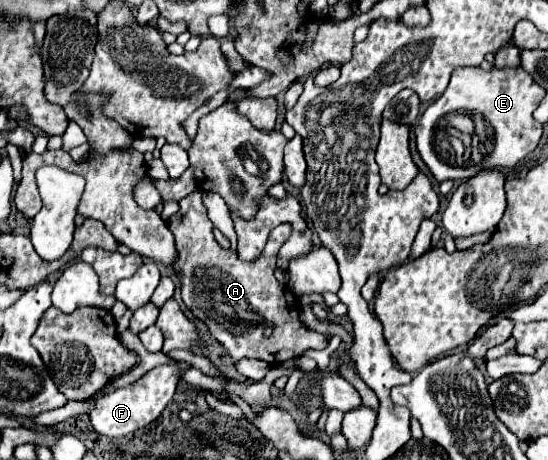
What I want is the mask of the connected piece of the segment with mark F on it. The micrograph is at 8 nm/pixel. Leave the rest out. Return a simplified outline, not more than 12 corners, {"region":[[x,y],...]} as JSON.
{"region":[[157,366],[91,410],[119,438],[151,424],[175,394],[175,366]]}

